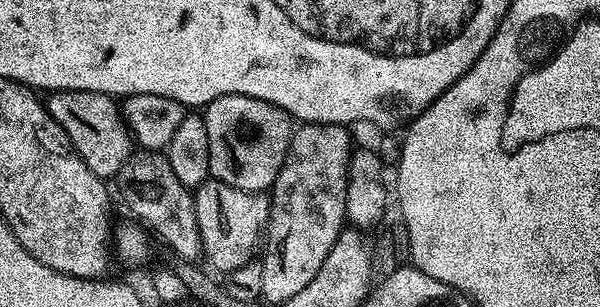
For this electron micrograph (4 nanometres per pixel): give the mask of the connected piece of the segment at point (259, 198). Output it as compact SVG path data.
M208 177L200 187L194 188L195 217L199 230L201 255L207 258L208 268L226 273L241 269L252 262L255 242L260 242L261 232L267 226L267 213L271 209L270 198L263 193L233 189L219 179Z

